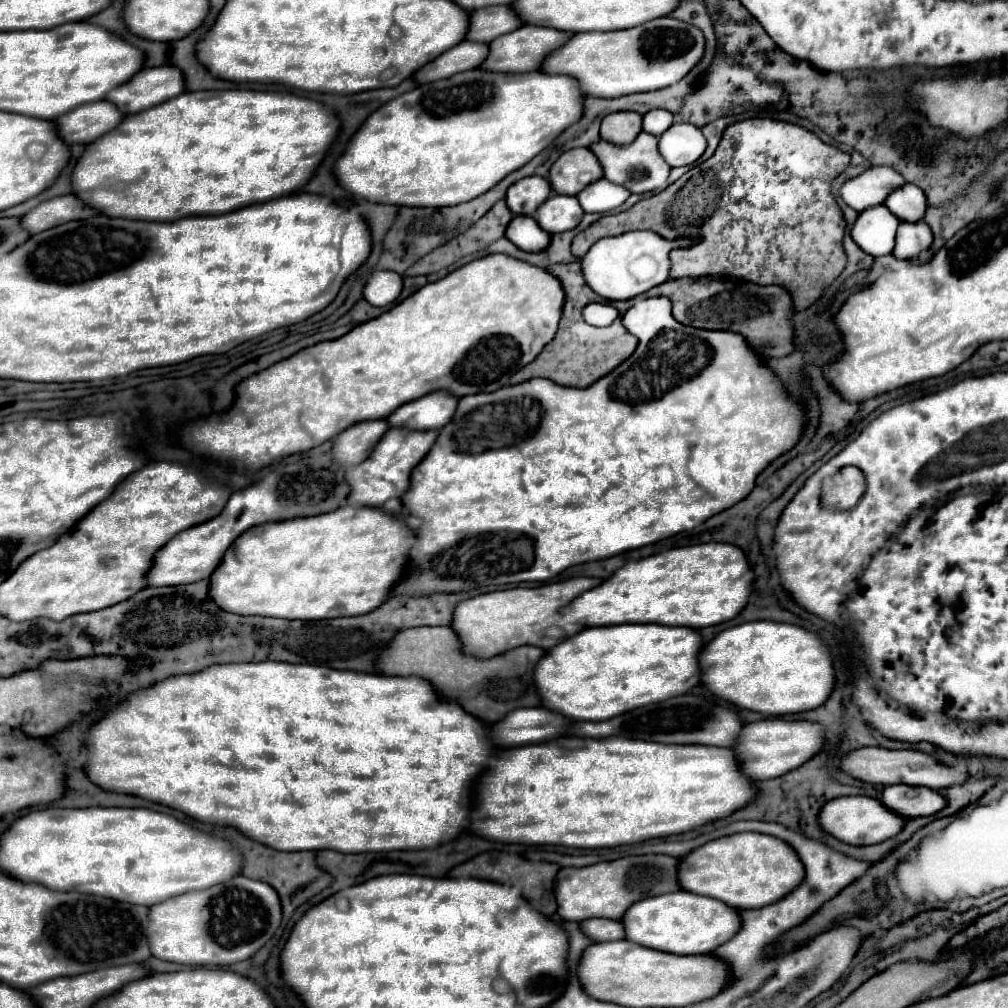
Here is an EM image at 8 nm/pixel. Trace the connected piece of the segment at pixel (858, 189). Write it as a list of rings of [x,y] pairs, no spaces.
[[[872,166],[866,172],[846,180],[840,186],[840,198],[856,212],[862,212],[870,206],[882,204],[892,190],[904,184],[906,180],[896,170],[884,166]]]

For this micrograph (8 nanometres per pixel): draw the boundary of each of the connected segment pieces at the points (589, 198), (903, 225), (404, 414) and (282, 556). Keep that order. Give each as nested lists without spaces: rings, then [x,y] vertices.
[[[600,178],[598,182],[594,182],[582,190],[578,194],[578,200],[580,200],[580,206],[584,208],[584,212],[606,214],[606,212],[620,208],[628,200],[628,196],[630,196],[630,192],[626,188],[620,188],[618,184],[612,184],[610,180]]]
[[[900,222],[898,234],[896,234],[896,246],[894,256],[896,258],[912,258],[918,256],[922,250],[926,250],[932,244],[932,230],[926,222]]]
[[[432,392],[412,404],[402,404],[388,416],[390,428],[408,428],[408,430],[438,430],[452,418],[456,410],[456,396],[446,392]]]
[[[342,506],[342,508],[336,508],[336,512],[328,512],[328,516],[308,516],[308,520],[280,520],[280,524],[260,524],[240,534],[232,542],[232,546],[224,554],[224,560],[216,566],[216,572],[208,578],[210,582],[208,594],[216,600],[216,604],[220,604],[220,608],[224,608],[224,612],[236,612],[238,616],[272,616],[272,618],[286,618],[286,620],[324,620],[324,618],[336,618],[336,616],[360,616],[378,608],[388,598],[392,584],[400,580],[400,568],[404,566],[404,560],[408,556],[412,536],[414,534],[404,524],[404,518],[396,518],[394,514],[382,512],[378,508],[356,510],[352,506]]]

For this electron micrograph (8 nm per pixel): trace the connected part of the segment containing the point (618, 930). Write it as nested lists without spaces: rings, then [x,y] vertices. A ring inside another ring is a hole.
[[[590,918],[582,922],[582,930],[596,942],[608,940],[624,940],[626,928],[622,920],[608,920],[608,918]]]

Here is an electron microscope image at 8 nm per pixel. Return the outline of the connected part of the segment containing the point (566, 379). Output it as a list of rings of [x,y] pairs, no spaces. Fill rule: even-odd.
[[[580,262],[552,264],[546,270],[560,280],[564,294],[566,294],[560,328],[558,328],[554,340],[548,346],[544,346],[540,356],[532,364],[526,364],[520,372],[516,372],[516,376],[512,376],[510,384],[520,384],[524,380],[540,376],[540,378],[548,378],[560,386],[588,388],[602,376],[608,376],[626,358],[630,358],[638,346],[638,338],[634,334],[630,334],[624,326],[620,326],[620,320],[618,320],[618,328],[594,328],[584,322],[582,308],[588,304],[588,294],[594,294],[594,292],[584,282]],[[582,364],[584,364],[584,374],[582,374]],[[582,376],[584,376],[584,380],[582,380]]]

